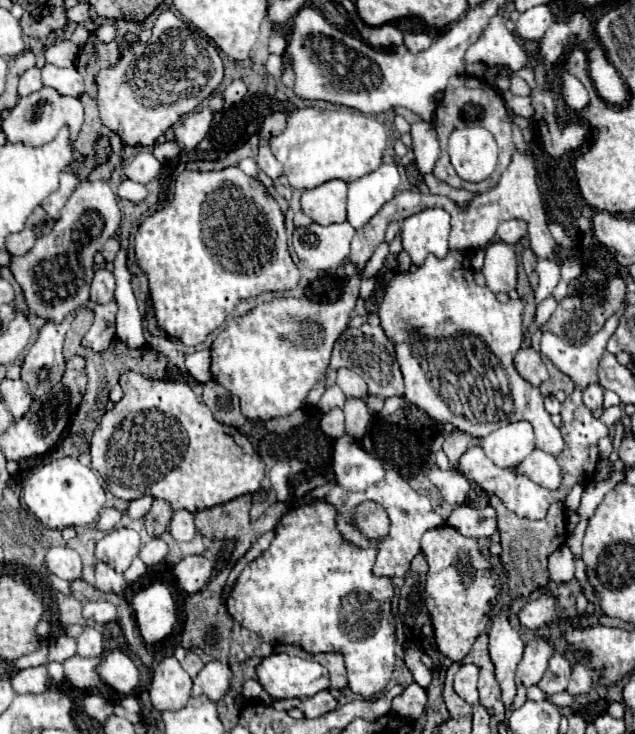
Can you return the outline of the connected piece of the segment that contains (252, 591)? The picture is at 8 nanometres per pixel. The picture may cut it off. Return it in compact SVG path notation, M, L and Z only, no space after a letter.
M312 500L294 506L292 512L288 510L276 524L270 548L250 562L238 576L226 606L238 624L260 634L268 644L294 644L308 654L342 654L350 690L362 696L374 696L390 682L396 662L396 626L390 612L394 584L392 578L376 576L372 572L378 550L346 542L336 528L336 516L338 510L326 500Z

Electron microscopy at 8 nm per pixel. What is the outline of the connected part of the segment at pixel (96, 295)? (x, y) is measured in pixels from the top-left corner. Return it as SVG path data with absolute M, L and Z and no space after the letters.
M100 268L94 272L92 284L90 284L90 300L98 304L106 304L114 300L114 276L110 270Z

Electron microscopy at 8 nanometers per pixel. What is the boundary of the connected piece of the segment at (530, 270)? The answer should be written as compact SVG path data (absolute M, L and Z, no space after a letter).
M526 248L526 250L522 252L522 264L524 264L524 268L526 268L526 274L528 274L528 278L530 278L530 284L532 284L532 288L536 288L536 286L538 286L536 256L534 256L534 252L532 252L530 248Z

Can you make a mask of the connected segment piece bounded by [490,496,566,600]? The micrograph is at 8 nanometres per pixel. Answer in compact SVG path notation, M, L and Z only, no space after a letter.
M490 496L490 506L496 510L498 516L498 532L502 542L502 566L506 572L506 594L512 600L518 600L522 596L530 596L540 586L548 586L550 574L548 574L548 556L560 548L566 540L566 506L564 502L554 502L548 508L548 514L544 520L528 520L520 518L514 512L510 512L498 496Z

